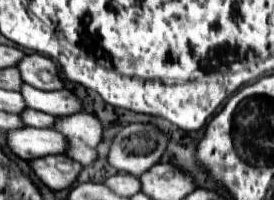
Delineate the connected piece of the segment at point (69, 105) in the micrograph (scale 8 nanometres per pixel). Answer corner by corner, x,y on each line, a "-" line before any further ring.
22,84
20,94
26,102
28,108
32,110
40,110
52,116
68,116
70,112
80,112
82,106
78,102
78,98
68,92
68,90
52,90
52,92
44,92
44,90
36,90
30,84

